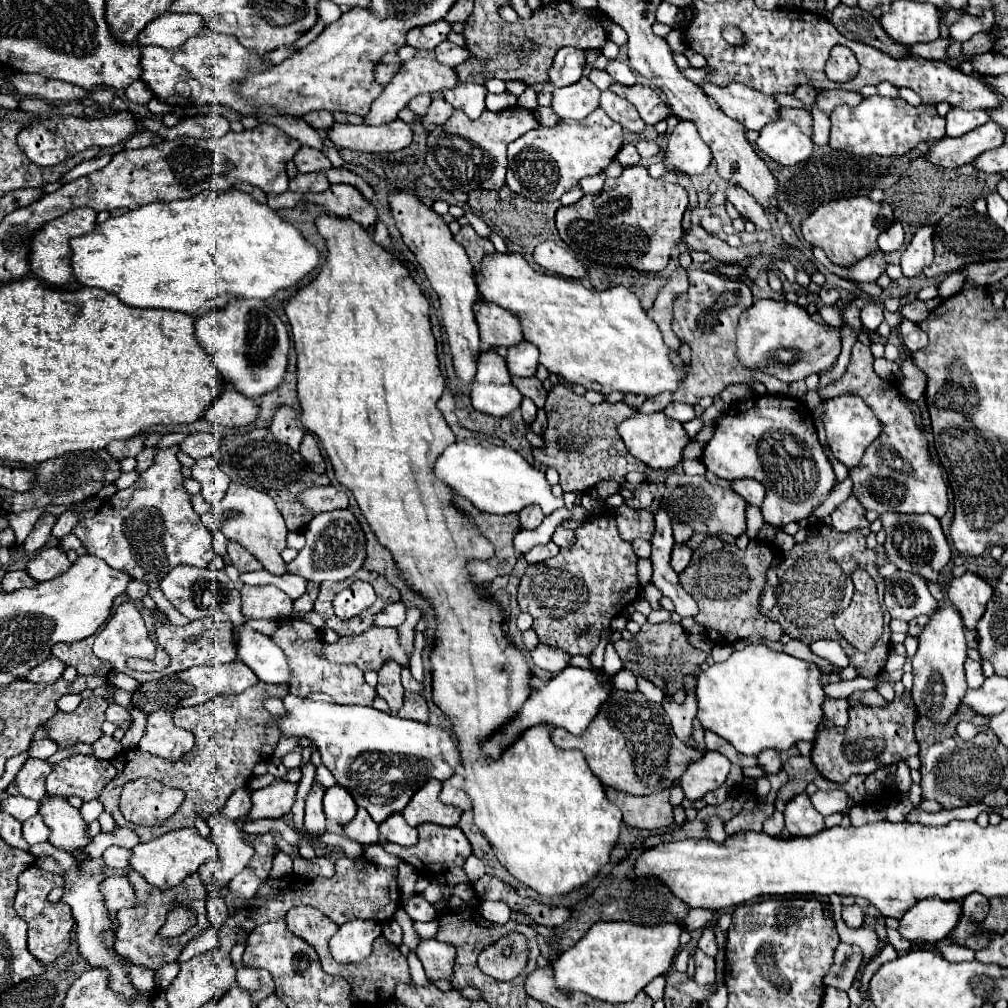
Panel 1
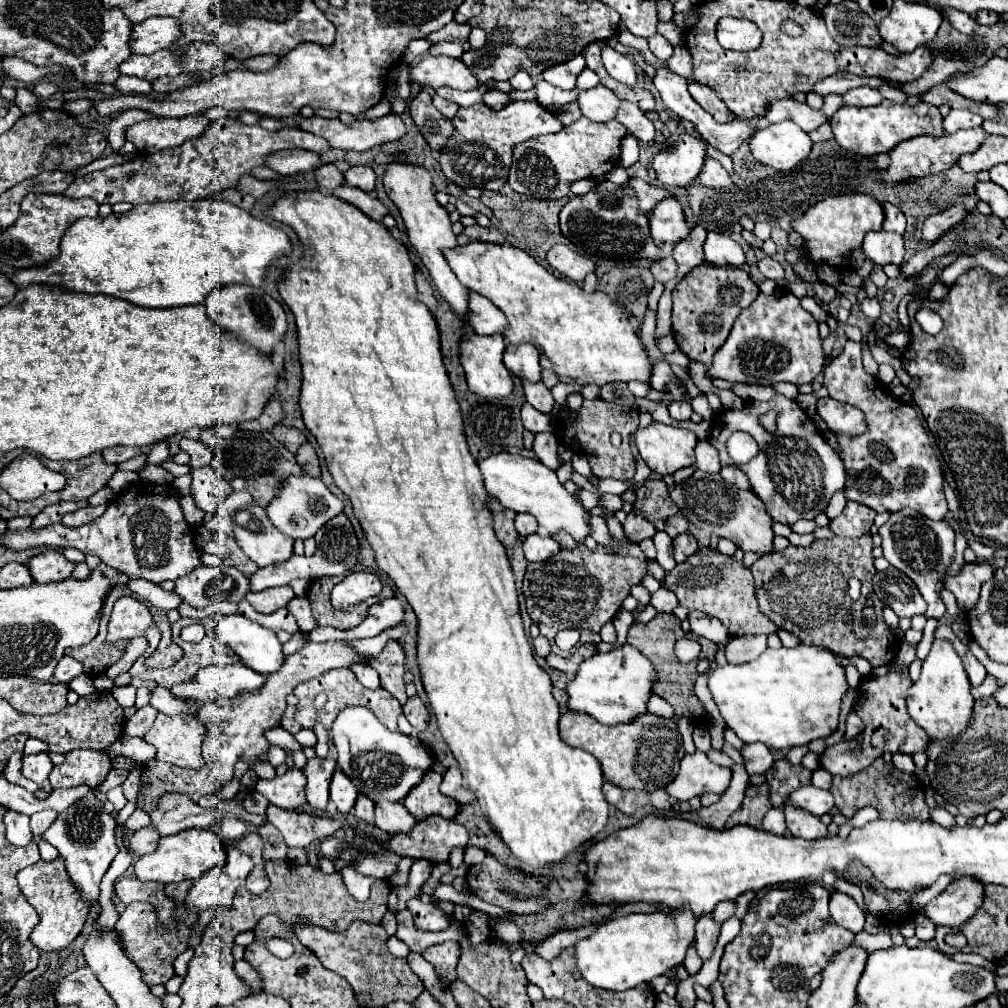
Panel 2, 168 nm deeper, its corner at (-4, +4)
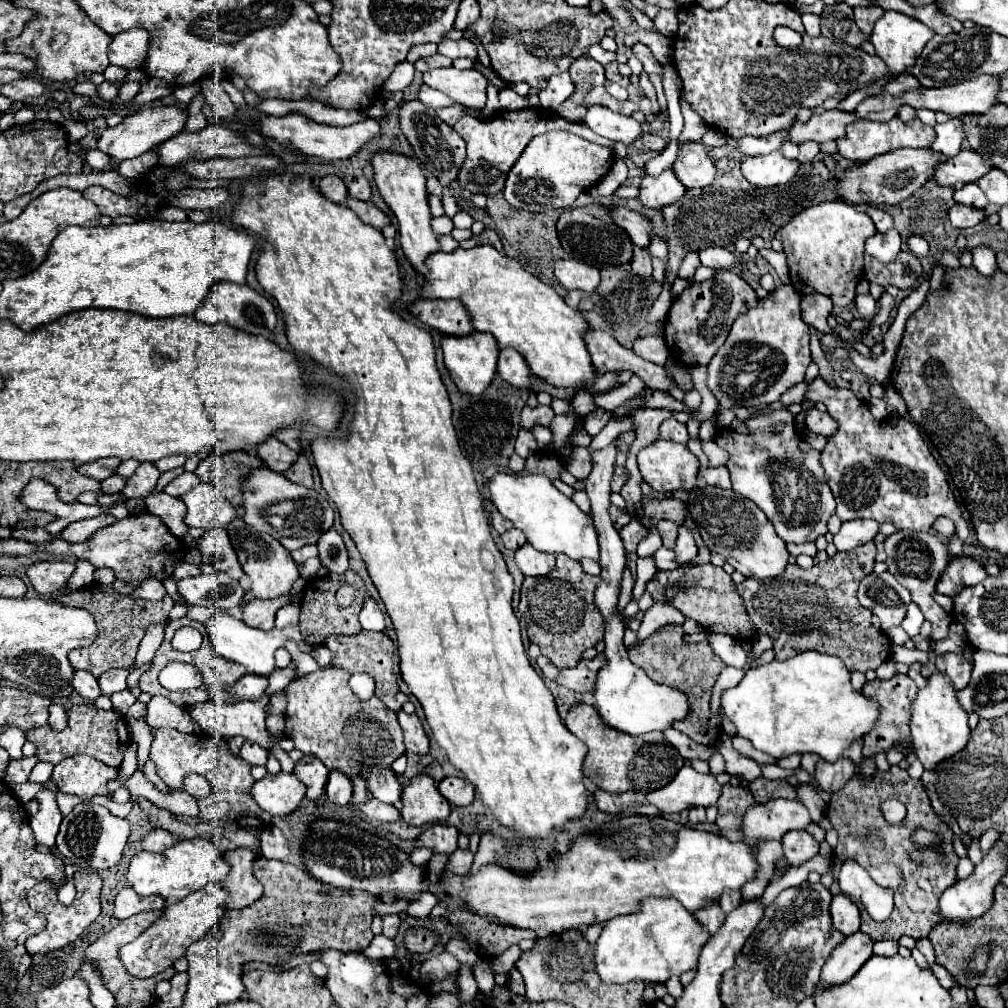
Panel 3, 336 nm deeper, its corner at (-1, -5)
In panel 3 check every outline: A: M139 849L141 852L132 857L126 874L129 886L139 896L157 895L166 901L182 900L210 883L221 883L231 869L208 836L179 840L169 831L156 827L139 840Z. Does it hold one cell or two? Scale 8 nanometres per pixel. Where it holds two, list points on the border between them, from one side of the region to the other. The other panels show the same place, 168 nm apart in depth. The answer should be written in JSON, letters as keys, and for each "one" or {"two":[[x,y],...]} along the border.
{"A":{"two":[[179,840],[161,852],[141,851]]}}

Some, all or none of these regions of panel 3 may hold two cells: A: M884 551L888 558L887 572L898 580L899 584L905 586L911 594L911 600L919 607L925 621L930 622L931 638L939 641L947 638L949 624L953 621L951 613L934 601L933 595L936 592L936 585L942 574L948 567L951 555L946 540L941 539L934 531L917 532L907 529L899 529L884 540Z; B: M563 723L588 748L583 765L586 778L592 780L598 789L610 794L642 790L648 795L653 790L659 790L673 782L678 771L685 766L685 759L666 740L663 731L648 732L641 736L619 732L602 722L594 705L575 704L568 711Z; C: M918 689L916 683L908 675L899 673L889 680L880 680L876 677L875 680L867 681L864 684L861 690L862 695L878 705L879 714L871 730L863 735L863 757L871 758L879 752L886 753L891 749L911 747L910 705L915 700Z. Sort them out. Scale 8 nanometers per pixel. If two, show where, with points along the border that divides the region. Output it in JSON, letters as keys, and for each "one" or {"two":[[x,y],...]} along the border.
{"A":"one","B":"one","C":"one"}

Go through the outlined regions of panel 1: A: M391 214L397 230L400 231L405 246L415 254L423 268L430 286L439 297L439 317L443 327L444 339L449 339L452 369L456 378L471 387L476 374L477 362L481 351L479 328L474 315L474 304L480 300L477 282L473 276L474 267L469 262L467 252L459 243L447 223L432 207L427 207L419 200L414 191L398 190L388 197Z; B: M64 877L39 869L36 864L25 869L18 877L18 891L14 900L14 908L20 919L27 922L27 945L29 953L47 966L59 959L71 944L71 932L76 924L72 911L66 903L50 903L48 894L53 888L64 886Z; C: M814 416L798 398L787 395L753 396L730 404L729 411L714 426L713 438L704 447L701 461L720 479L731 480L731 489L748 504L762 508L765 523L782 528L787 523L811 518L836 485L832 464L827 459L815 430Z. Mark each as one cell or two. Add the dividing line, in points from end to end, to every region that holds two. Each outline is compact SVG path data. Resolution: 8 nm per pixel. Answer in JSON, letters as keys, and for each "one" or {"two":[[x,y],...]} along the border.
{"A":"one","B":"one","C":{"two":[[731,481],[745,477],[758,480],[765,489],[764,499],[761,502],[762,507]]}}

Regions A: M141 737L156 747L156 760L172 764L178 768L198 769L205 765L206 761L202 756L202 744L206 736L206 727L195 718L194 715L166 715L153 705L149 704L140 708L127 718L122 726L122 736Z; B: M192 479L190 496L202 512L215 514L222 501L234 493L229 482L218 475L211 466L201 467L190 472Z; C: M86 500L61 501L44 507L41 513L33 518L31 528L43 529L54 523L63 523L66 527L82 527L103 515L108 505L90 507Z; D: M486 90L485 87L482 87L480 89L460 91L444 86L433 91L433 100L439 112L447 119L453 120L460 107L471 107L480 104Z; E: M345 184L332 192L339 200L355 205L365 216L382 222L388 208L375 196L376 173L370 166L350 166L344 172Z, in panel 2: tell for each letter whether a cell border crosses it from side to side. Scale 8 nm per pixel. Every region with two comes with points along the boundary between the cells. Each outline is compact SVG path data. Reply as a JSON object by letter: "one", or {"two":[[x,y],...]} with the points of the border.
{"A":{"two":[[159,711],[151,724],[142,737]]},"B":"one","C":{"two":[[87,506],[85,505],[67,512],[61,518],[62,521]]},"D":{"two":[[433,94],[439,94],[460,106]]},"E":{"two":[[345,184],[357,186],[373,193]]}}

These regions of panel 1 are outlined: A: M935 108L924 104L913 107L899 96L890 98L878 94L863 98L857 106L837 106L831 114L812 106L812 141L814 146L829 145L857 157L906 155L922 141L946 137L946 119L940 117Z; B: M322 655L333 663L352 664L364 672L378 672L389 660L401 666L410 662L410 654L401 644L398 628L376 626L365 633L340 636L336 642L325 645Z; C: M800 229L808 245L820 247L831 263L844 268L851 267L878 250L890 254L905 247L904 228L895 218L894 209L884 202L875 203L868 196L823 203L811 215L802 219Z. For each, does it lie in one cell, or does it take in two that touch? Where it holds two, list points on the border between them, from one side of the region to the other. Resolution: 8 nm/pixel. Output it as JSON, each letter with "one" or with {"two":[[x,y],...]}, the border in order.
{"A":{"two":[[828,114],[829,129],[828,144]]},"B":"one","C":{"two":[[896,221],[877,237],[879,249]]}}

